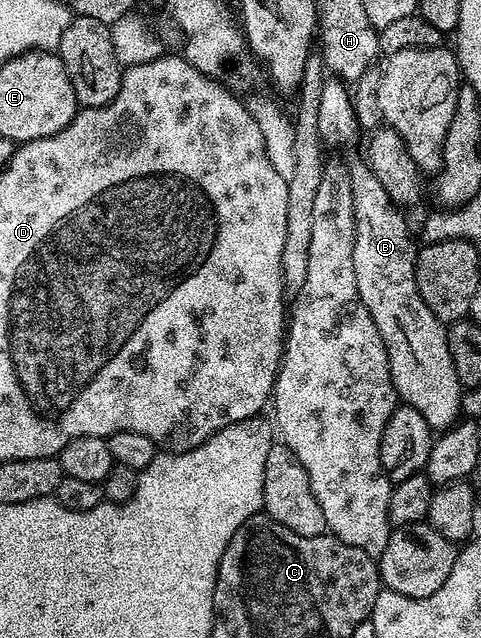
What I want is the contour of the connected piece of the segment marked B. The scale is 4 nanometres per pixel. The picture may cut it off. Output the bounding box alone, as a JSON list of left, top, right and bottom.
[350,164,462,432]

